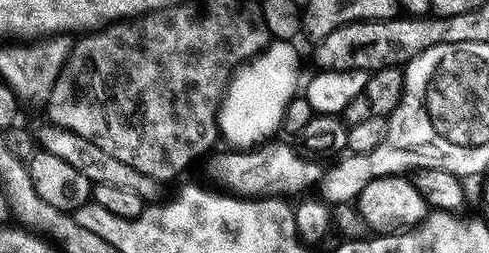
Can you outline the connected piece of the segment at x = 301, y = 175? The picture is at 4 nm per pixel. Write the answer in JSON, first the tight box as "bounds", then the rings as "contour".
{"bounds":[216,140,326,197],"contour":[[[269,140],[255,148],[241,149],[233,153],[236,155],[230,157],[227,162],[220,163],[216,172],[225,185],[223,187],[245,197],[292,196],[288,194],[300,196],[308,192],[303,190],[322,182],[326,166],[320,163],[323,161],[319,157],[309,156],[288,142],[276,141]]]}

